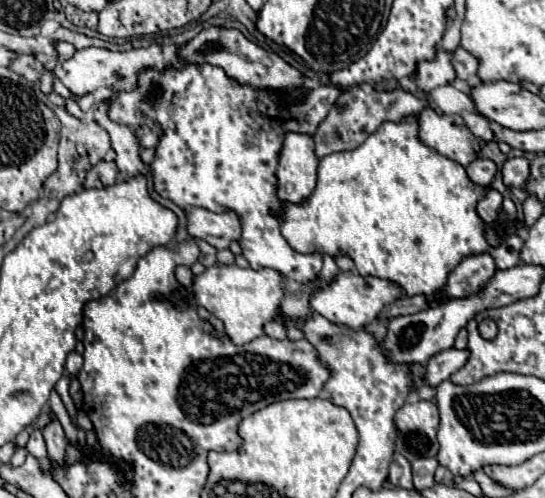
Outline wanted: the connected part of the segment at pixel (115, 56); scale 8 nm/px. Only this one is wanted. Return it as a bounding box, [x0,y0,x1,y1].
[55,45,169,97]

